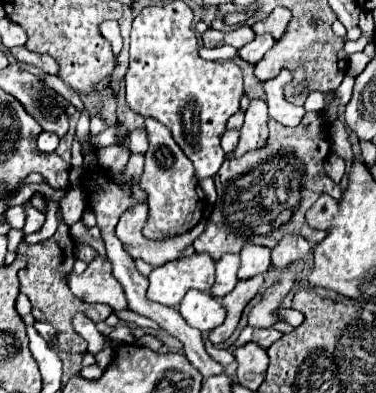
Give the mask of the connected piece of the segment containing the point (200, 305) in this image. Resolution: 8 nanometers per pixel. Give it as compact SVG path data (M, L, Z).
M190 289L186 297L182 299L178 311L186 319L190 327L196 327L198 331L212 331L220 323L224 323L226 309L222 307L220 299L214 299L208 291L194 291Z

